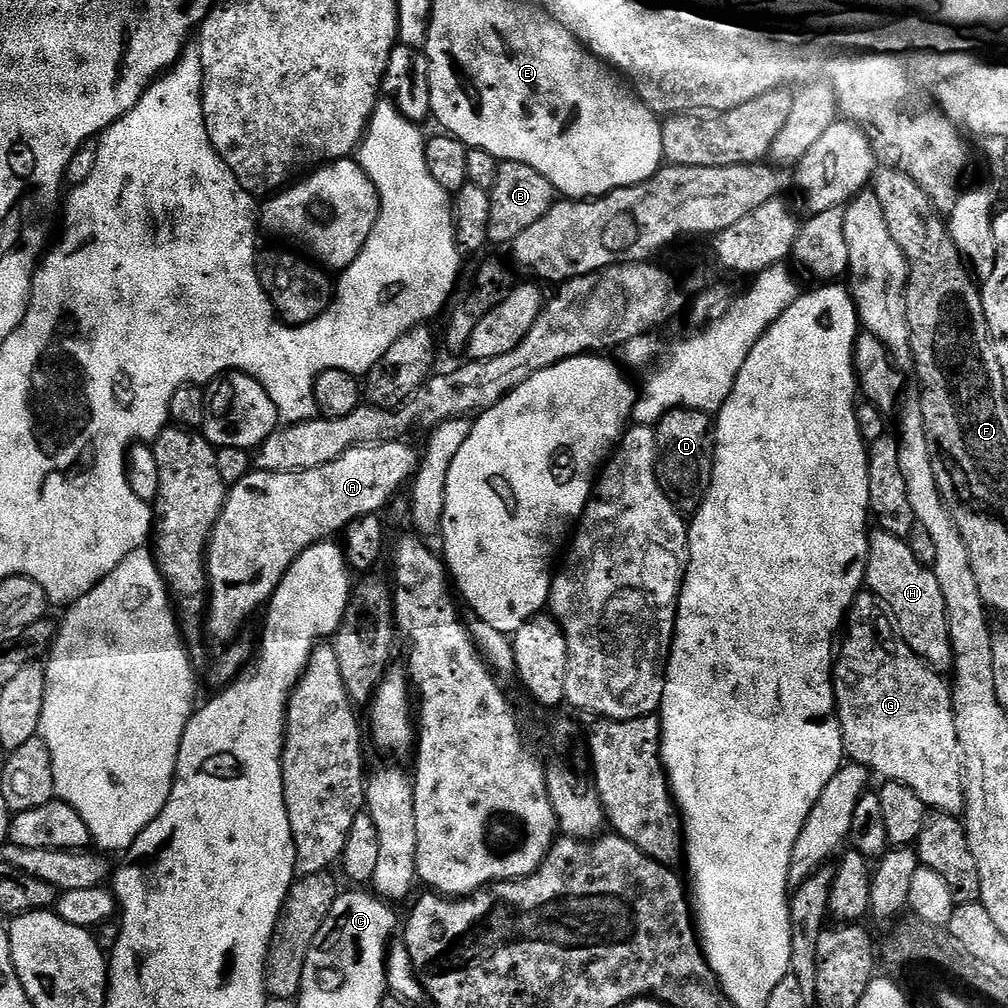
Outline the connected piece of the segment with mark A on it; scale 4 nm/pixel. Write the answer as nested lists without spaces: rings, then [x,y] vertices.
[[[395,440],[394,442],[386,442],[382,446],[366,446],[365,448],[351,448],[346,450],[346,454],[342,454],[338,458],[334,458],[334,462],[326,462],[326,466],[314,466],[314,470],[302,470],[301,472],[291,472],[290,474],[278,474],[277,472],[262,472],[253,470],[248,473],[246,478],[242,478],[242,482],[231,485],[228,489],[228,501],[224,503],[222,514],[218,518],[218,522],[212,531],[212,537],[208,539],[208,547],[206,549],[206,567],[208,570],[208,607],[206,609],[206,632],[213,636],[220,643],[220,646],[227,645],[229,642],[237,639],[236,631],[255,614],[256,611],[263,609],[268,601],[278,590],[278,586],[282,582],[282,578],[286,574],[286,570],[290,570],[290,566],[297,558],[300,557],[305,550],[312,544],[318,544],[327,541],[335,534],[343,533],[352,521],[362,518],[363,516],[375,516],[383,513],[391,505],[392,501],[397,499],[400,487],[407,485],[409,481],[415,477],[416,469],[420,467],[422,459],[419,451],[408,445],[404,440]]]

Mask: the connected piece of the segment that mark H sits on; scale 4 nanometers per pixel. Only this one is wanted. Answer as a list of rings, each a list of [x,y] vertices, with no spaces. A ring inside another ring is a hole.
[[[876,530],[868,537],[868,569],[864,575],[867,591],[882,598],[892,611],[899,635],[929,668],[941,674],[952,671],[952,642],[948,637],[948,611],[938,586],[935,571],[914,558],[907,539],[883,530]]]

